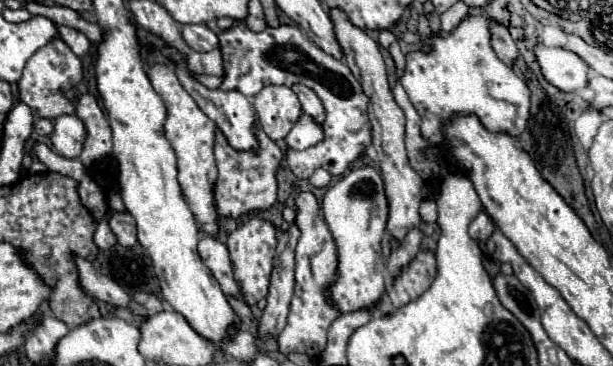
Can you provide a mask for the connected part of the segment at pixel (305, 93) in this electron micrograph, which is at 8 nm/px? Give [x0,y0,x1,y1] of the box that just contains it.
[291,85,325,123]

